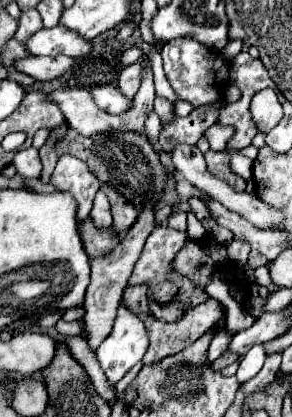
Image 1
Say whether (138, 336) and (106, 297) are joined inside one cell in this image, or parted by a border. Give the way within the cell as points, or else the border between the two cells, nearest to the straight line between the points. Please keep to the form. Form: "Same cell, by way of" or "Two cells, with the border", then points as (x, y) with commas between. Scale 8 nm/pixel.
Two cells, with the border (94, 351), (110, 335), (119, 302), (124, 299)

